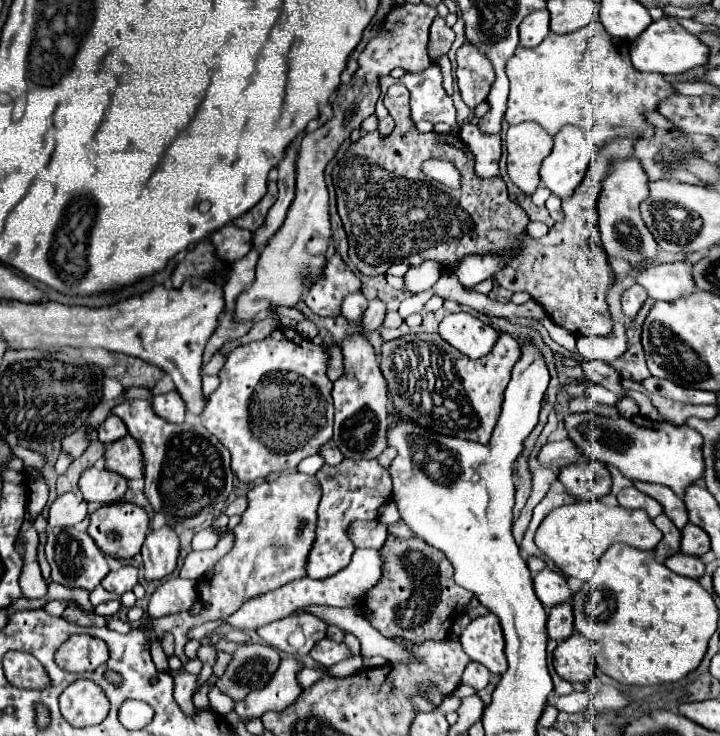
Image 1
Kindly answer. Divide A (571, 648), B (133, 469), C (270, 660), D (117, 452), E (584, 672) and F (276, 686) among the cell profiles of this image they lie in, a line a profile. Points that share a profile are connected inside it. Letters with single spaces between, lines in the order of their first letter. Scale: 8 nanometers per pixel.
A E
B D
C
F

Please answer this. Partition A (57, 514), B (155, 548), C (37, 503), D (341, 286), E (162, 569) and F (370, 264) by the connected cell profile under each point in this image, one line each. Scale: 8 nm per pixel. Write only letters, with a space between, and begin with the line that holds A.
A
B E
C
D
F

